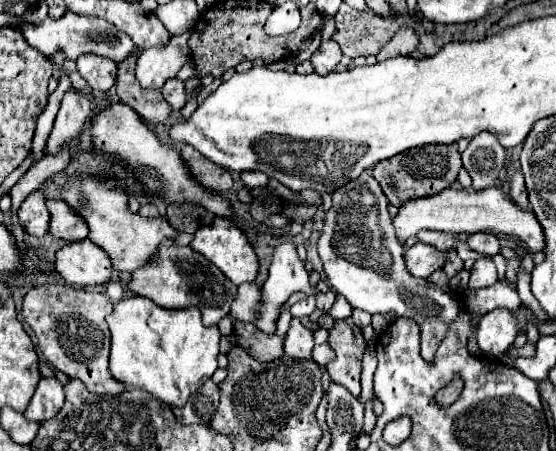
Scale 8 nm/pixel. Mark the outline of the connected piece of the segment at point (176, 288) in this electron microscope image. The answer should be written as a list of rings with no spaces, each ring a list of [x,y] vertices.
[[[169,240],[159,248],[159,256],[155,262],[147,264],[147,268],[139,268],[131,274],[129,290],[133,290],[139,296],[151,298],[157,306],[169,308],[169,310],[181,310],[195,306],[201,310],[207,326],[217,326],[225,316],[229,316],[231,304],[235,300],[237,286],[219,272],[211,262],[207,262],[205,256],[197,254],[189,246],[173,246]]]

